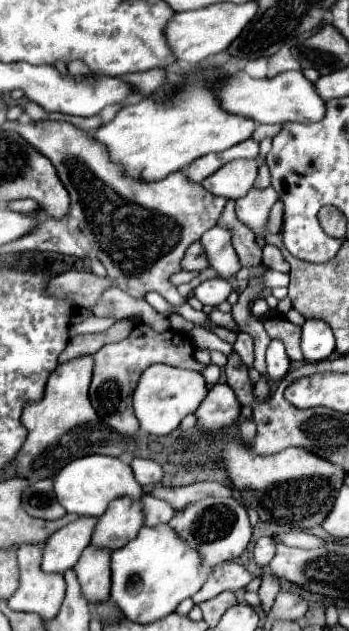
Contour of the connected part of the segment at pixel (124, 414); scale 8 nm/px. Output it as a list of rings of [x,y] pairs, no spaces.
[[[139,323],[127,339],[101,347],[93,355],[93,359],[95,359],[95,367],[93,367],[91,387],[89,387],[91,405],[107,425],[115,427],[115,431],[119,431],[123,435],[135,435],[139,429],[137,417],[133,415],[131,395],[133,395],[133,389],[135,389],[143,369],[147,369],[153,363],[189,367],[195,371],[203,369],[203,365],[197,363],[197,359],[193,357],[193,343],[187,335],[177,333],[177,345],[175,345],[175,331],[155,333],[149,325],[143,325],[143,323]]]

